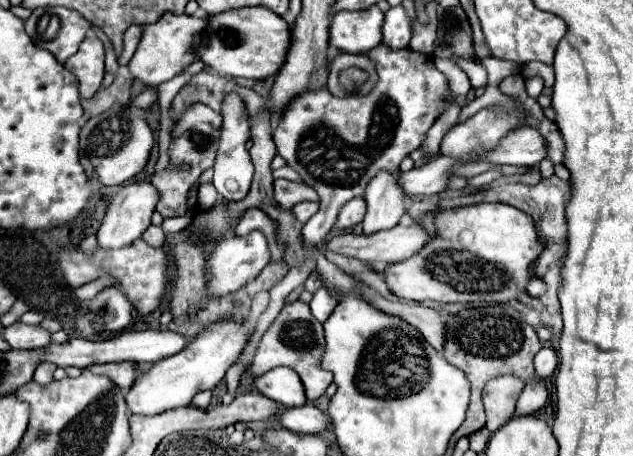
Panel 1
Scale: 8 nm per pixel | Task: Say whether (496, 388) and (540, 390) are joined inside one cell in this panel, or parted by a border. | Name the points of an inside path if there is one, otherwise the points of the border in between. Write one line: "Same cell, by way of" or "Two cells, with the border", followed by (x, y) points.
Two cells, with the border (515, 415), (515, 406), (518, 397), (520, 396), (520, 393), (524, 390), (524, 387), (526, 387), (526, 383)

